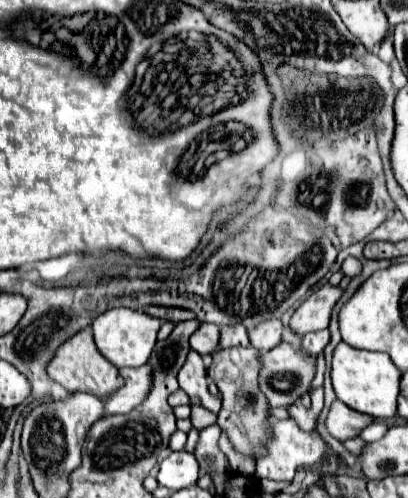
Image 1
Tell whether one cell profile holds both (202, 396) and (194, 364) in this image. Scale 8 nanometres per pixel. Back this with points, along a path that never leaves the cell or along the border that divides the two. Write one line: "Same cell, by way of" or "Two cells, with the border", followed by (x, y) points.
Same cell, by way of (202, 389)

